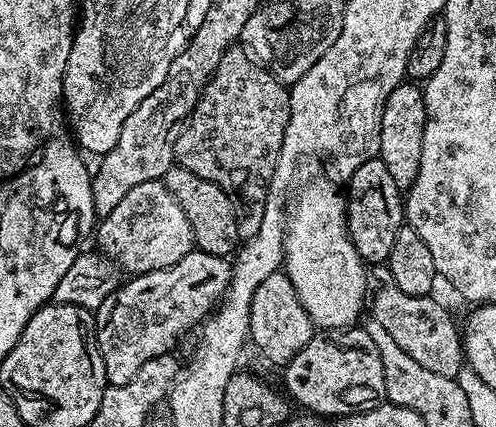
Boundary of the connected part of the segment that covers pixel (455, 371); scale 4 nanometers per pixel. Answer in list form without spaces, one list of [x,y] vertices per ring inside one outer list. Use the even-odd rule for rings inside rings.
[[[375,264],[370,267],[370,317],[375,318],[377,324],[381,324],[381,328],[385,328],[385,332],[389,332],[389,336],[393,336],[393,344],[398,344],[408,356],[413,356],[413,360],[417,360],[417,364],[422,364],[424,368],[429,368],[429,372],[437,372],[441,376],[458,378],[459,373],[465,369],[461,330],[458,325],[455,327],[455,322],[451,319],[450,312],[441,303],[434,302],[433,299],[434,297],[431,296],[422,298],[421,296],[408,296],[406,292],[401,292],[401,288],[397,288],[397,283],[393,281],[393,276],[385,264]]]

